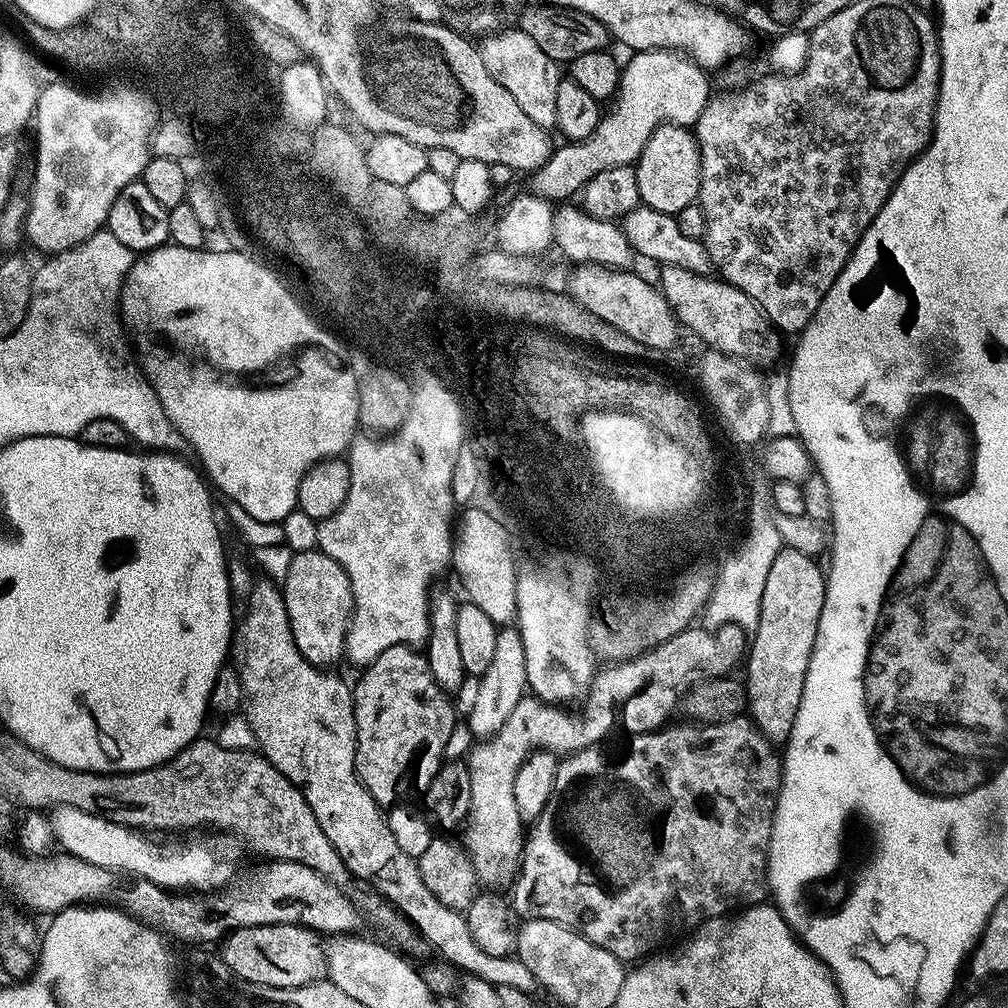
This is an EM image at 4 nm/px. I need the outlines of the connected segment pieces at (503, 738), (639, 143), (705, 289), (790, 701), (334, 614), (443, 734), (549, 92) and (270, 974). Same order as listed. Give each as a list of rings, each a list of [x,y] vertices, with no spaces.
[[[732,624],[713,630],[704,626],[696,627],[685,628],[676,636],[663,640],[655,648],[641,652],[639,656],[633,656],[631,660],[616,662],[613,668],[608,668],[605,672],[597,671],[592,683],[587,686],[587,693],[582,700],[584,709],[581,710],[580,716],[571,716],[570,713],[563,712],[563,707],[544,703],[537,698],[522,698],[506,718],[505,724],[491,736],[481,739],[477,743],[480,745],[466,756],[470,774],[470,807],[458,839],[464,853],[471,858],[471,866],[479,885],[509,887],[520,870],[521,858],[524,856],[526,826],[522,824],[524,815],[516,801],[516,772],[533,750],[543,750],[549,754],[571,754],[581,752],[583,748],[599,745],[600,739],[616,724],[616,704],[624,704],[620,708],[620,720],[628,734],[655,732],[667,721],[664,719],[672,711],[677,711],[683,696],[696,683],[709,677],[721,678],[729,675],[738,660],[743,659],[746,648],[746,634],[743,629]]]
[[[651,48],[648,52],[636,52],[629,56],[632,57],[629,58],[628,65],[625,63],[620,73],[620,86],[611,105],[612,112],[605,111],[595,130],[584,140],[561,143],[561,148],[559,145],[547,162],[531,173],[530,192],[533,195],[549,202],[571,201],[583,189],[584,184],[590,182],[590,178],[594,178],[594,174],[602,174],[602,170],[610,170],[614,166],[635,165],[655,128],[662,124],[695,125],[696,119],[710,99],[709,73],[697,67],[687,56],[666,48]]]
[[[665,264],[660,269],[658,286],[676,313],[677,321],[692,328],[709,349],[738,356],[753,366],[772,364],[780,354],[781,333],[760,311],[760,305],[746,293],[723,279],[696,274],[683,267]]]
[[[781,547],[758,592],[760,617],[746,652],[747,711],[756,729],[774,746],[787,745],[814,650],[826,583],[825,573],[815,563],[798,549]]]
[[[319,550],[293,551],[289,569],[286,570],[282,579],[282,595],[288,615],[290,634],[302,658],[306,658],[311,664],[317,666],[332,666],[336,659],[341,659],[345,655],[344,638],[352,615],[352,587],[342,565],[334,562],[334,558],[330,558],[325,552]]]
[[[405,644],[392,645],[386,650],[382,650],[372,664],[368,665],[360,672],[360,681],[354,684],[352,693],[352,705],[354,706],[354,718],[356,719],[356,776],[368,787],[368,793],[374,797],[377,804],[381,806],[396,806],[401,803],[403,796],[408,796],[412,791],[423,790],[430,786],[434,774],[440,769],[444,747],[448,744],[448,739],[452,736],[452,731],[456,728],[456,712],[452,709],[449,693],[440,687],[440,683],[432,677],[432,671],[428,668],[427,655],[421,654],[415,647],[408,647]]]
[[[512,26],[509,32],[504,31],[497,30],[479,41],[478,51],[482,62],[490,78],[510,90],[510,98],[522,106],[522,114],[526,114],[526,118],[541,126],[551,125],[554,120],[552,96],[556,93],[556,84],[552,80],[553,61],[542,54],[542,50],[538,50],[538,42],[534,42],[530,34],[521,32],[519,27]]]
[[[271,924],[238,928],[222,941],[222,959],[237,980],[267,988],[297,988],[315,984],[326,972],[326,948],[321,937],[301,924]]]

